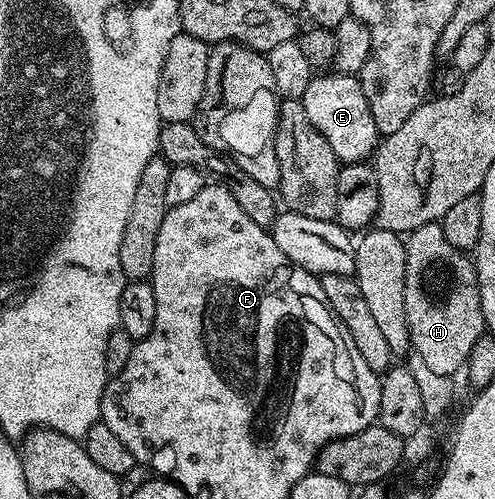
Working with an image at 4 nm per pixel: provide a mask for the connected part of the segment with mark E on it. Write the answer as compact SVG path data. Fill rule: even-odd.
M336 72L318 73L307 84L307 92L300 98L303 108L307 108L307 116L319 132L335 148L337 161L347 162L366 161L374 153L379 141L375 128L375 116L371 116L371 104L367 104L367 96L363 96L360 77L352 74L339 74Z

